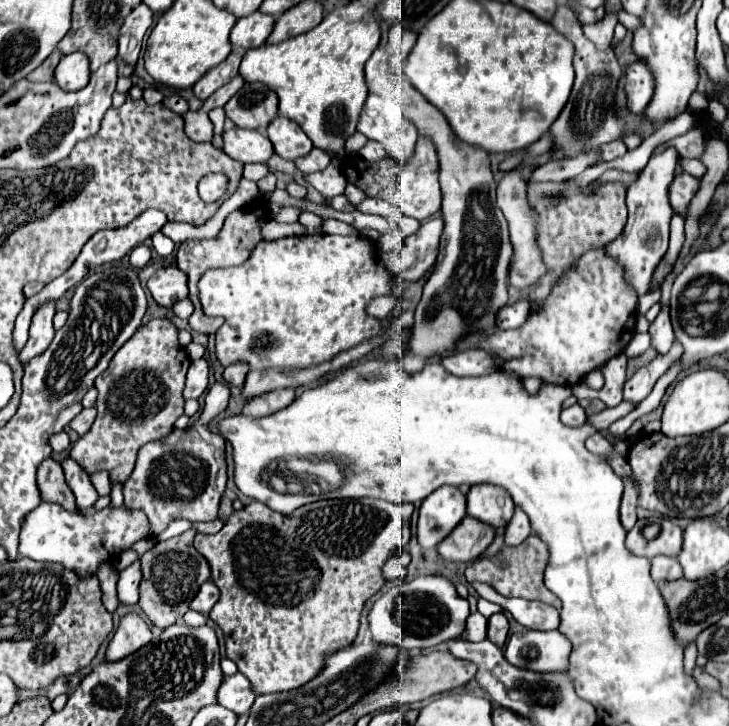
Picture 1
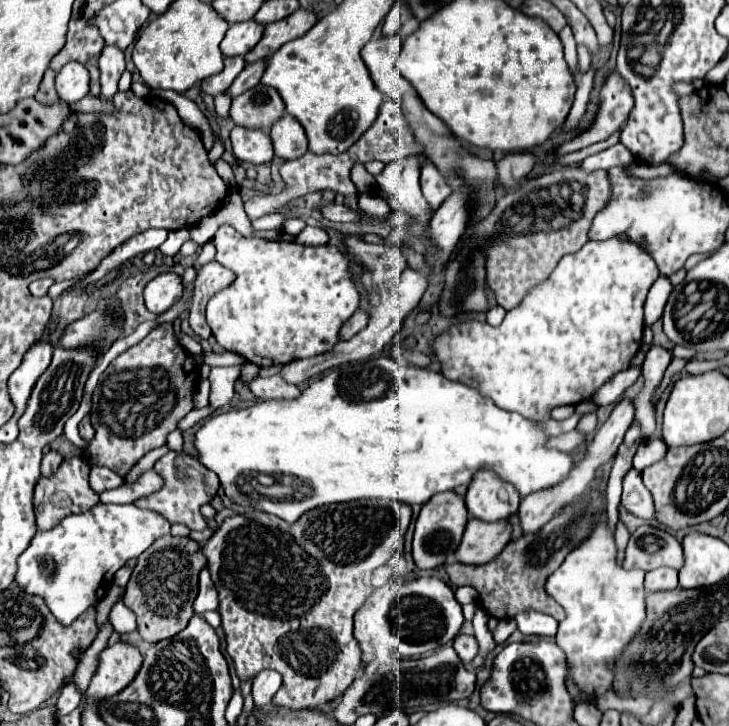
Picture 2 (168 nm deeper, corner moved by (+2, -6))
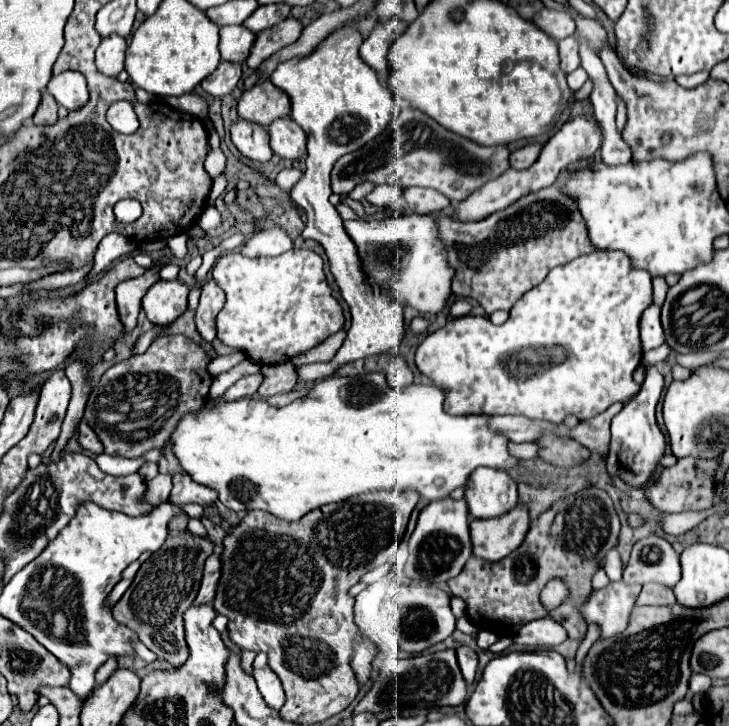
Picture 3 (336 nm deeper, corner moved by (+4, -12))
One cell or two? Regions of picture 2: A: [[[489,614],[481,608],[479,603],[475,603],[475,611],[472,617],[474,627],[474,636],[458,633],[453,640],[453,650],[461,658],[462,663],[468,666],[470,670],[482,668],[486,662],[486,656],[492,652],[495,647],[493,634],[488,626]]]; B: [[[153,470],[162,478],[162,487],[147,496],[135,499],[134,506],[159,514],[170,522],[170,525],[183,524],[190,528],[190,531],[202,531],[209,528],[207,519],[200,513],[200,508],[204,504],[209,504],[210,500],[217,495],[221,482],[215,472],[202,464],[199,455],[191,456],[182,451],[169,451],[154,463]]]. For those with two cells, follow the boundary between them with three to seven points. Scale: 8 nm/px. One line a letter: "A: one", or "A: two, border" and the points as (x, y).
A: two, border (475, 634), (478, 649), (468, 665)
B: one

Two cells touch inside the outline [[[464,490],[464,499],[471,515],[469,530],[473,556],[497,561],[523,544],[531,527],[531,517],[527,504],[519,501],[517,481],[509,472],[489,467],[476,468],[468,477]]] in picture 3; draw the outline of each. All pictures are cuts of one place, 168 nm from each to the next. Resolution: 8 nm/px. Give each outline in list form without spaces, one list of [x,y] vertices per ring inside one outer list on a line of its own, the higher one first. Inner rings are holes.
[[[489,467],[473,470],[464,490],[473,519],[496,519],[516,507],[519,501],[517,481],[509,472]]]
[[[518,501],[516,507],[496,519],[470,518],[469,530],[473,556],[497,561],[509,556],[523,544],[531,527],[527,504]]]

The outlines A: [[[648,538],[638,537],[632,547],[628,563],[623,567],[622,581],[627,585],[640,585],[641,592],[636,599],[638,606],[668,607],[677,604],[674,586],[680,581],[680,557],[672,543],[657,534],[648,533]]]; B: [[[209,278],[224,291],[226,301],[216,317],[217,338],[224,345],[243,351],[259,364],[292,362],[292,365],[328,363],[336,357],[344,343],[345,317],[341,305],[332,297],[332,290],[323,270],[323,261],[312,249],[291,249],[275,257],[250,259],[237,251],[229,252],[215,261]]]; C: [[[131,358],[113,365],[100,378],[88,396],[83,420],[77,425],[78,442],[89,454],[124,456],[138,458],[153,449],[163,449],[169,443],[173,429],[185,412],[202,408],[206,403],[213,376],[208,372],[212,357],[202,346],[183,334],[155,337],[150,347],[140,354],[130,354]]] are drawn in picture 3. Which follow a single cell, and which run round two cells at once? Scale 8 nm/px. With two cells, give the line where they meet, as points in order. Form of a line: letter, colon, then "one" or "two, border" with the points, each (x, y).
A: two, border (641, 587), (646, 582), (654, 582), (668, 585), (672, 589)
B: two, border (342, 329), (332, 333), (320, 343), (294, 355), (288, 360)
C: two, border (83, 419), (98, 437), (104, 452)

